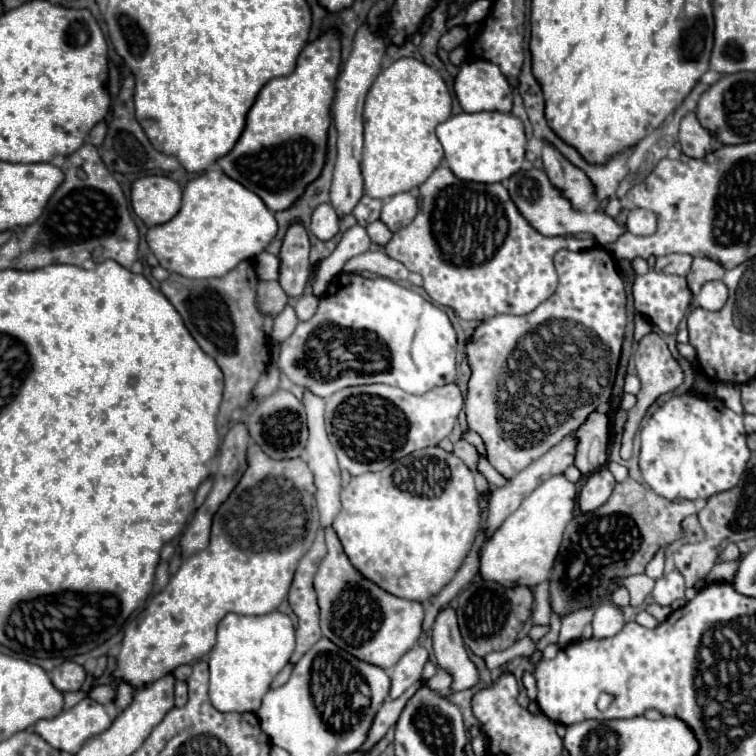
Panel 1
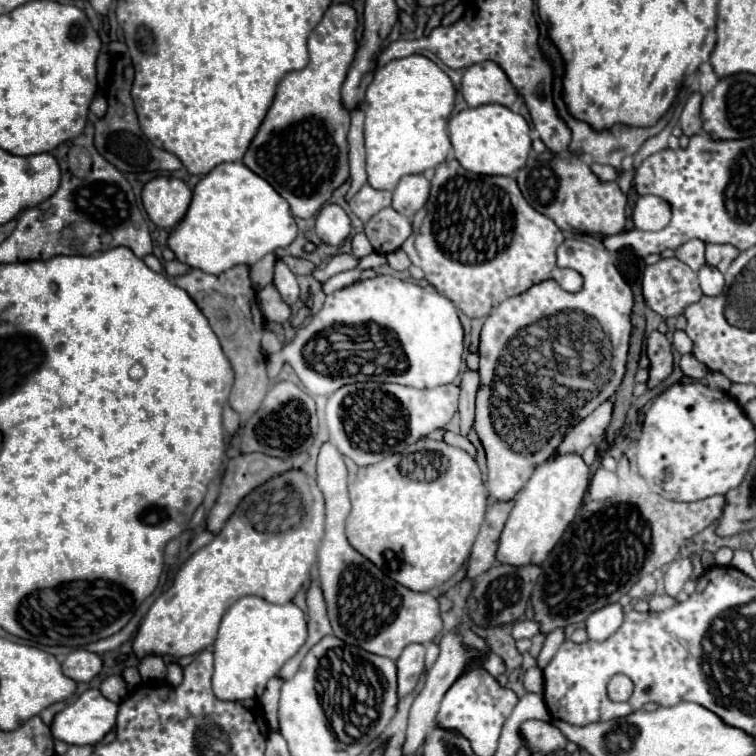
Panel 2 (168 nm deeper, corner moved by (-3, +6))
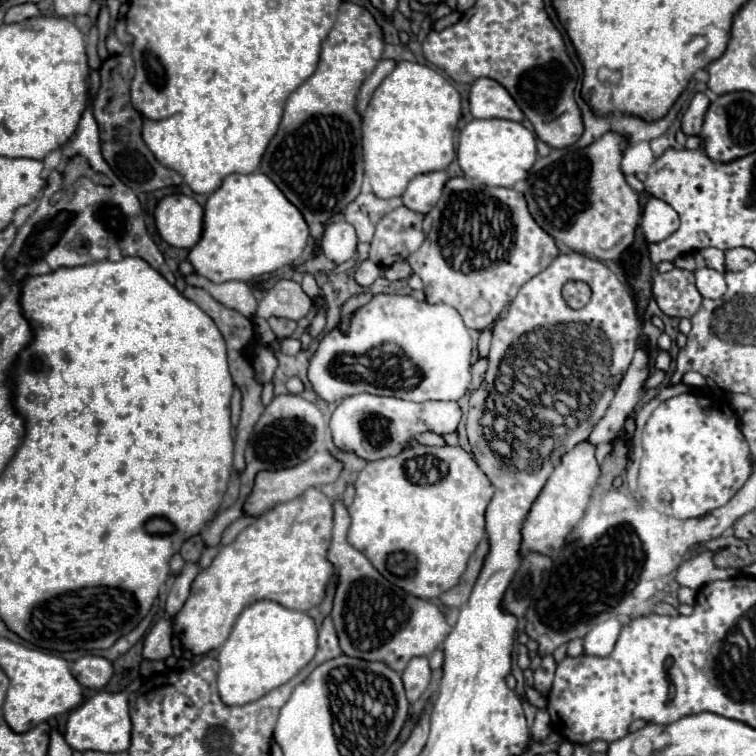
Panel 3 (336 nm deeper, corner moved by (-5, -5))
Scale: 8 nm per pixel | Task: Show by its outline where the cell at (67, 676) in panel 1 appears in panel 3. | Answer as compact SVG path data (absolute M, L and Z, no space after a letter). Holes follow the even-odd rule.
M85 654L81 656L77 662L71 664L73 668L73 676L77 676L77 680L87 686L87 688L103 688L111 674L113 674L113 666L107 658L103 656L93 656L93 654Z

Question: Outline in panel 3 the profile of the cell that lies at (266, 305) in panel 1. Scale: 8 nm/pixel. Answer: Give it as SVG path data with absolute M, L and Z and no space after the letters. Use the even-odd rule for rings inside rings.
M269 318L269 326L273 328L273 332L277 334L277 338L289 338L295 328L297 328L297 322L293 320L285 320L285 318Z

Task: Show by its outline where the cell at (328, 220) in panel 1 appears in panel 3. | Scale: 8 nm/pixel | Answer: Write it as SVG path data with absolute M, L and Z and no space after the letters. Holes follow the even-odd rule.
M339 220L327 226L323 238L323 254L329 260L333 260L335 264L347 262L355 254L355 248L357 248L357 234L349 222Z

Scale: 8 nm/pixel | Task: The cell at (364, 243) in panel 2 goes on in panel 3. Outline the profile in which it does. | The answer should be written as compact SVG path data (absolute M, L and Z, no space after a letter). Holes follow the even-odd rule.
M363 260L355 270L355 282L359 286L371 286L377 278L379 278L379 266L373 264L371 260Z

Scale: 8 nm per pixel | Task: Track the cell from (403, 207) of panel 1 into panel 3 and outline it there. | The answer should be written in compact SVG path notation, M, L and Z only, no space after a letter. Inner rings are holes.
M445 170L415 176L409 182L405 194L401 196L403 204L407 208L413 208L415 212L425 212L427 214L433 208L433 204L437 204L437 200L441 198L447 180L449 180L449 174Z

